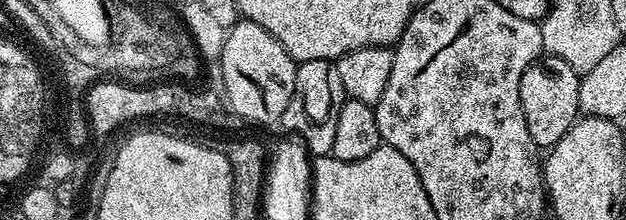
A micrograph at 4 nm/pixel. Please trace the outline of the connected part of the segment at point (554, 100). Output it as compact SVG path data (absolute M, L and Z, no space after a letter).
M545 55L535 64L531 64L526 74L522 74L522 114L526 118L526 130L530 130L530 138L537 149L551 150L576 123L581 115L578 102L579 85L580 76L557 56Z

